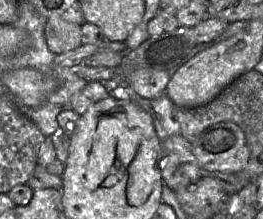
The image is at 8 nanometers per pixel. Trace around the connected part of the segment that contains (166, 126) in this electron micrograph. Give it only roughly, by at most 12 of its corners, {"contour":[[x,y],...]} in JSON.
{"contour":[[131,87],[110,94],[147,111],[161,141],[180,134],[175,105],[166,92],[153,99]]}

